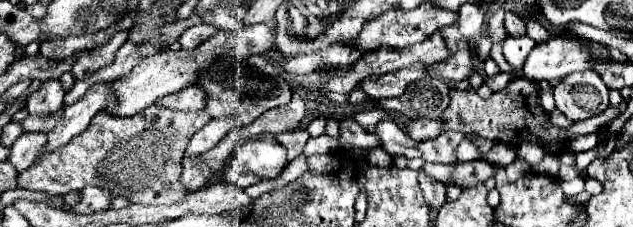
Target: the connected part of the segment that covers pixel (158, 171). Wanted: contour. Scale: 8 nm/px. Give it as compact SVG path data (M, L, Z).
M151 105L127 119L101 111L81 135L73 137L65 147L41 155L37 163L19 173L17 181L21 189L47 191L51 195L67 195L87 185L99 185L113 195L127 197L131 203L173 205L189 193L179 179L181 157L193 133L209 121L207 109L185 113Z

